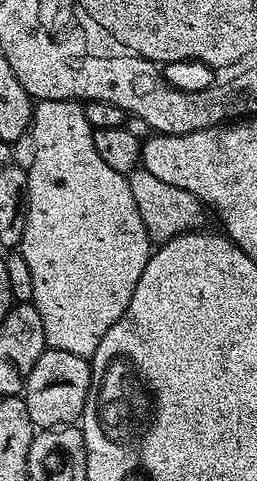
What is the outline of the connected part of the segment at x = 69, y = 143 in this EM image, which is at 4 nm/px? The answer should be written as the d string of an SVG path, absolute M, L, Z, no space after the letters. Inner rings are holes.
M40 99L35 103L35 116L31 119L29 140L35 146L35 156L27 167L27 220L25 221L25 233L23 240L19 242L17 251L22 255L25 265L29 265L29 273L33 277L33 297L37 313L41 313L41 325L45 329L45 341L52 351L61 353L73 353L73 357L81 357L90 360L93 353L97 353L97 345L101 345L101 337L117 325L121 313L129 309L129 301L133 301L133 289L137 289L137 281L141 281L141 273L149 261L153 250L153 242L146 231L141 213L133 199L128 176L117 173L105 165L105 161L97 153L93 146L95 128L89 125L85 117L85 106L78 99Z

